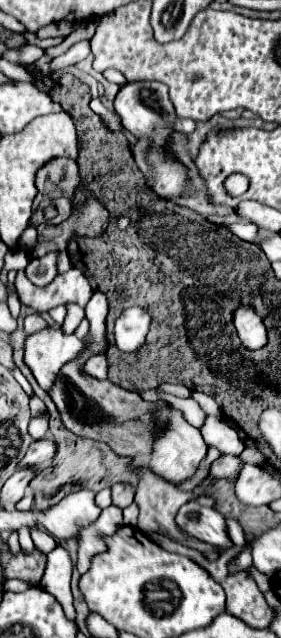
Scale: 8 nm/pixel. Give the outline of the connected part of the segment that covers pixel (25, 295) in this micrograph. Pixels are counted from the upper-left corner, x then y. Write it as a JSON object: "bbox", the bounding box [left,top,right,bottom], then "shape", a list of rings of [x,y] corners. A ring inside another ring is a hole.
{"bbox":[16,267,92,313],"shape":[[[72,267],[70,273],[56,275],[56,279],[50,285],[38,287],[32,281],[28,281],[24,271],[20,271],[16,275],[16,291],[20,295],[20,301],[38,313],[46,313],[52,307],[64,305],[68,301],[76,301],[80,305],[86,305],[88,299],[92,297],[90,281],[76,267]],[[70,273],[72,273],[72,281],[70,281]],[[86,289],[88,289],[88,293],[86,293]]]}

